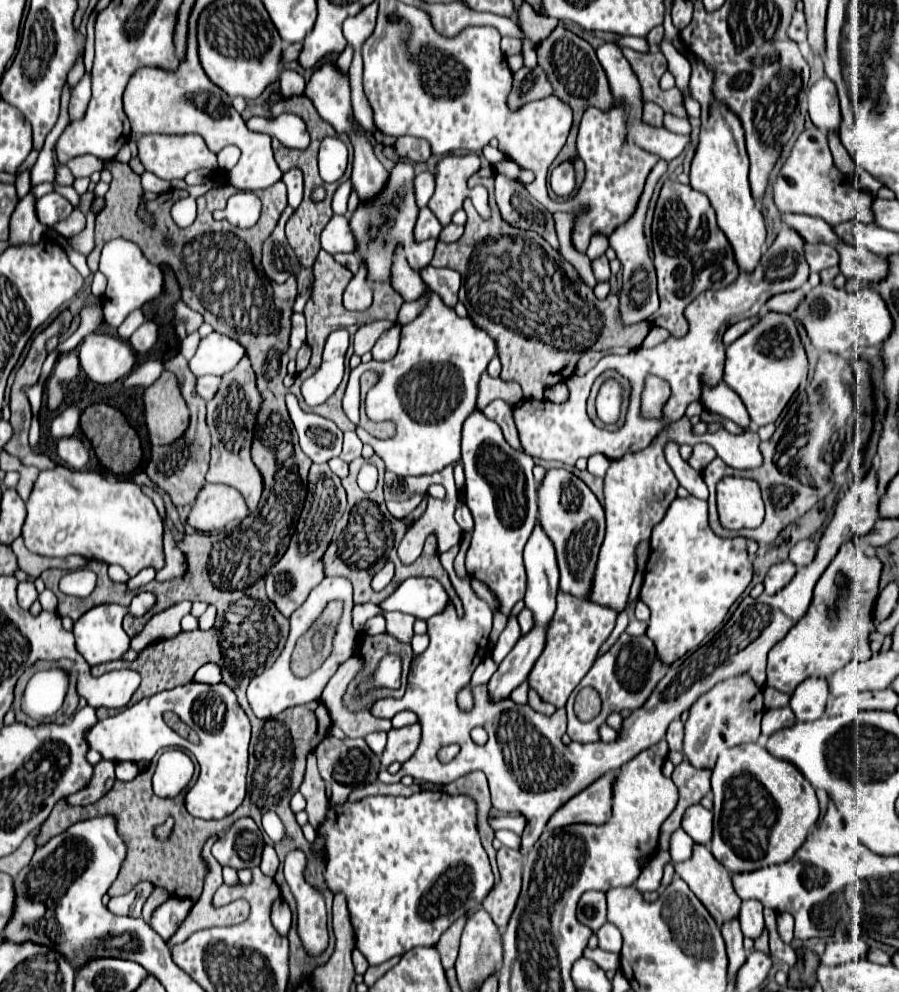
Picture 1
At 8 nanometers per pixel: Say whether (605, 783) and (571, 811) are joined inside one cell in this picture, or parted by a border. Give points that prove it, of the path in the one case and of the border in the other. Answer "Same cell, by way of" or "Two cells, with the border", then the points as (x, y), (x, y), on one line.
Same cell, by way of (592, 804)

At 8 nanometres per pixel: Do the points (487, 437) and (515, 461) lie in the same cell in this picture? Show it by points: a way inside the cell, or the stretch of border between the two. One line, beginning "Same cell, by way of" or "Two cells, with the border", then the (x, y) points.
Same cell, by way of (505, 458)

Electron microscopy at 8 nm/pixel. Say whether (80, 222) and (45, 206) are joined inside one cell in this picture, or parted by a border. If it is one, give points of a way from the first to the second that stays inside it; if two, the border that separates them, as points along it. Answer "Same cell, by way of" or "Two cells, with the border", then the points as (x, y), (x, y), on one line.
Two cells, with the border (51, 229), (56, 224), (58, 224), (58, 222), (61, 222), (63, 219), (66, 219), (68, 216), (70, 216), (70, 214), (75, 210), (75, 207)

